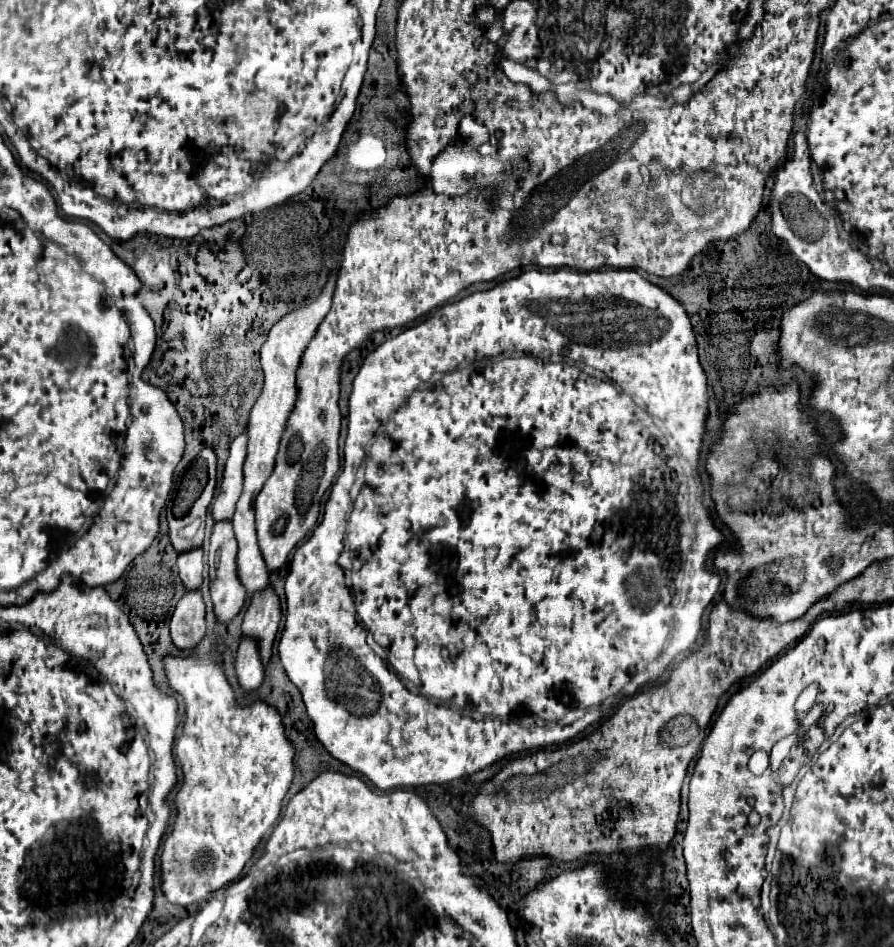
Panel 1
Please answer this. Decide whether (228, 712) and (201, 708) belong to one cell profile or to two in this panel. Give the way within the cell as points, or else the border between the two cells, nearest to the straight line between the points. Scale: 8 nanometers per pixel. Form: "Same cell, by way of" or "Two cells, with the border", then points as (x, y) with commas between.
Same cell, by way of (214, 711)

